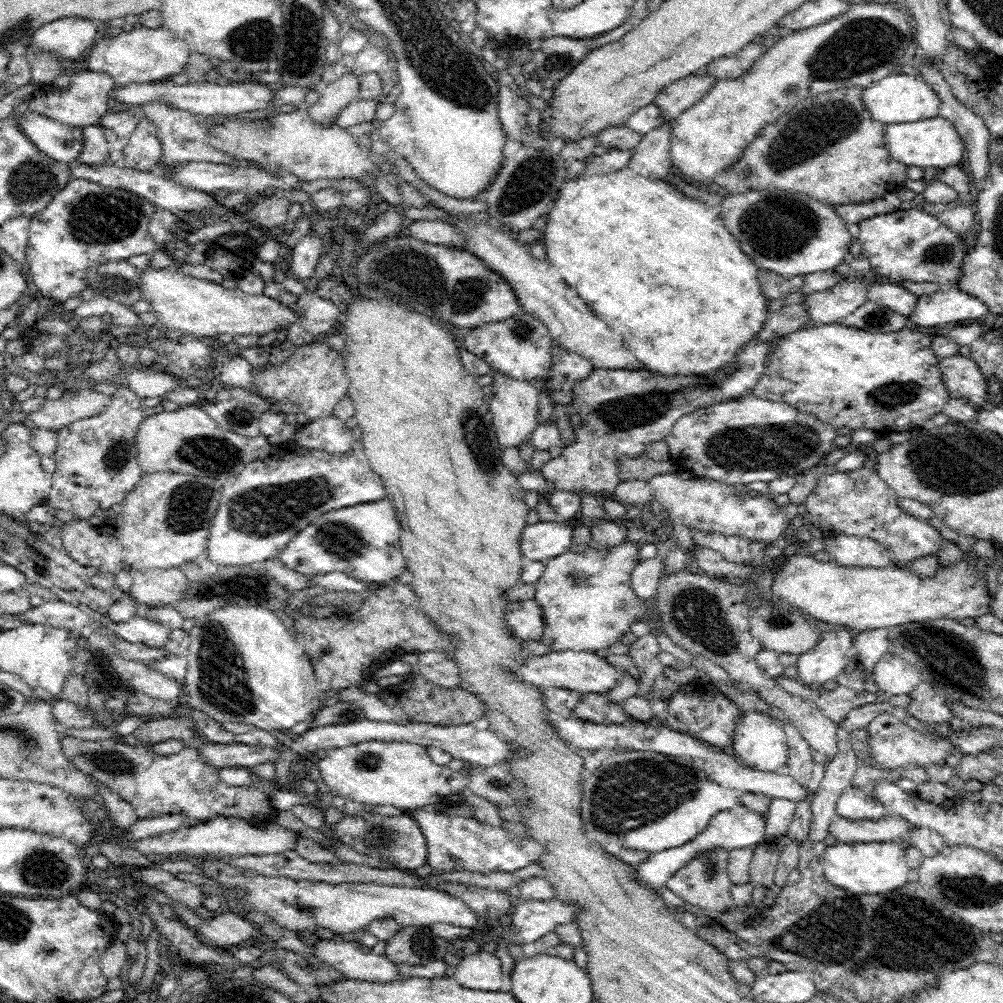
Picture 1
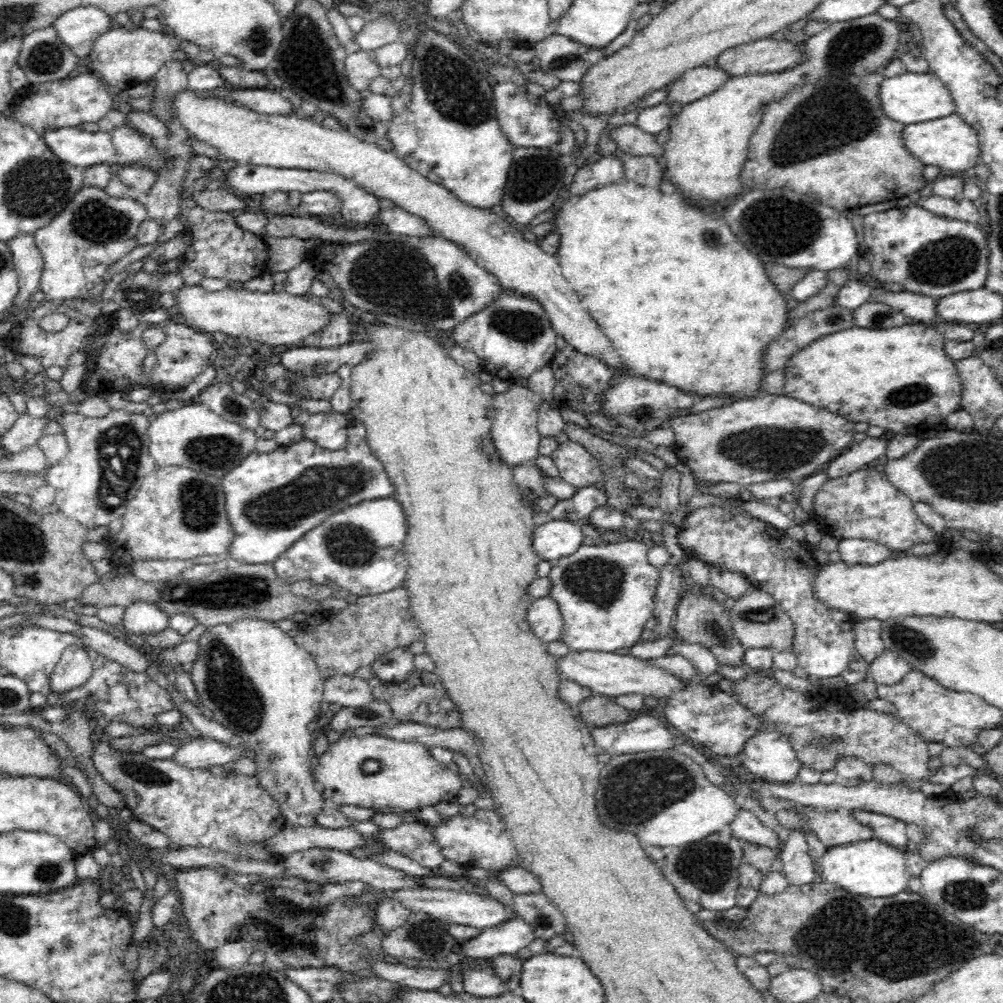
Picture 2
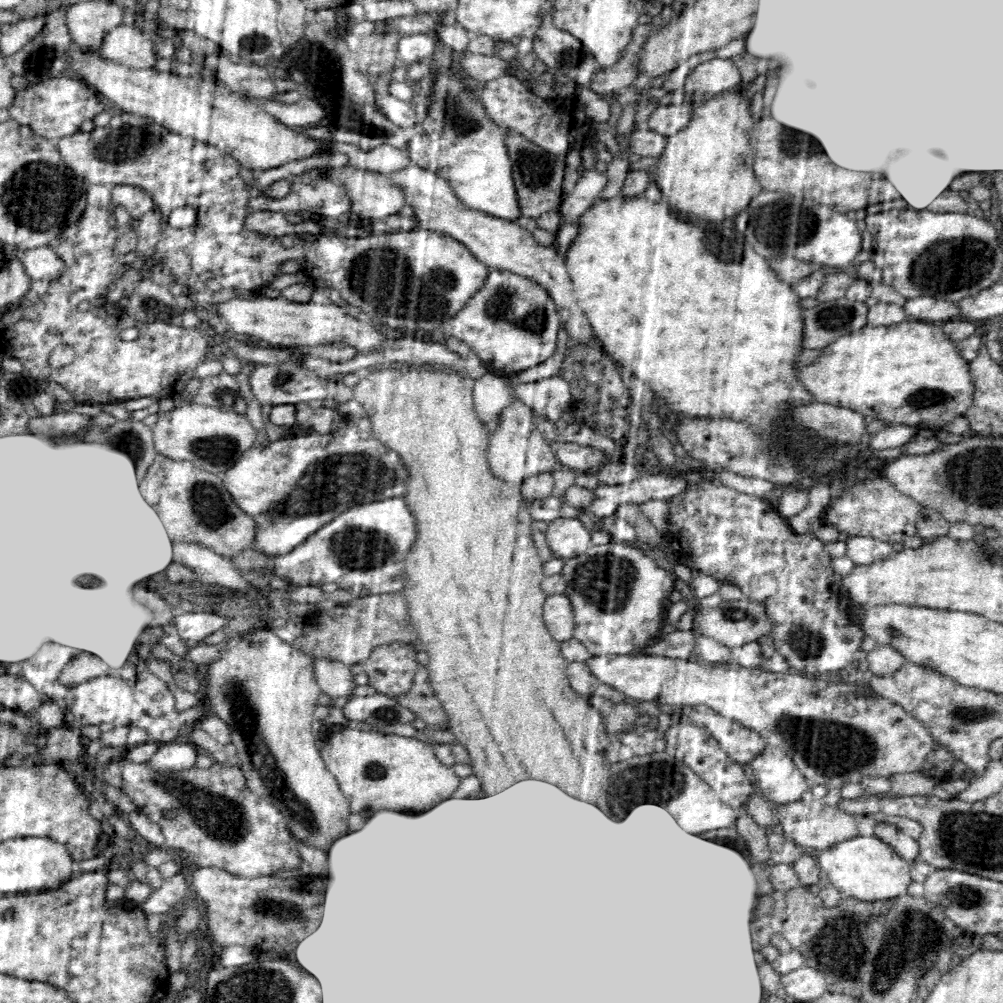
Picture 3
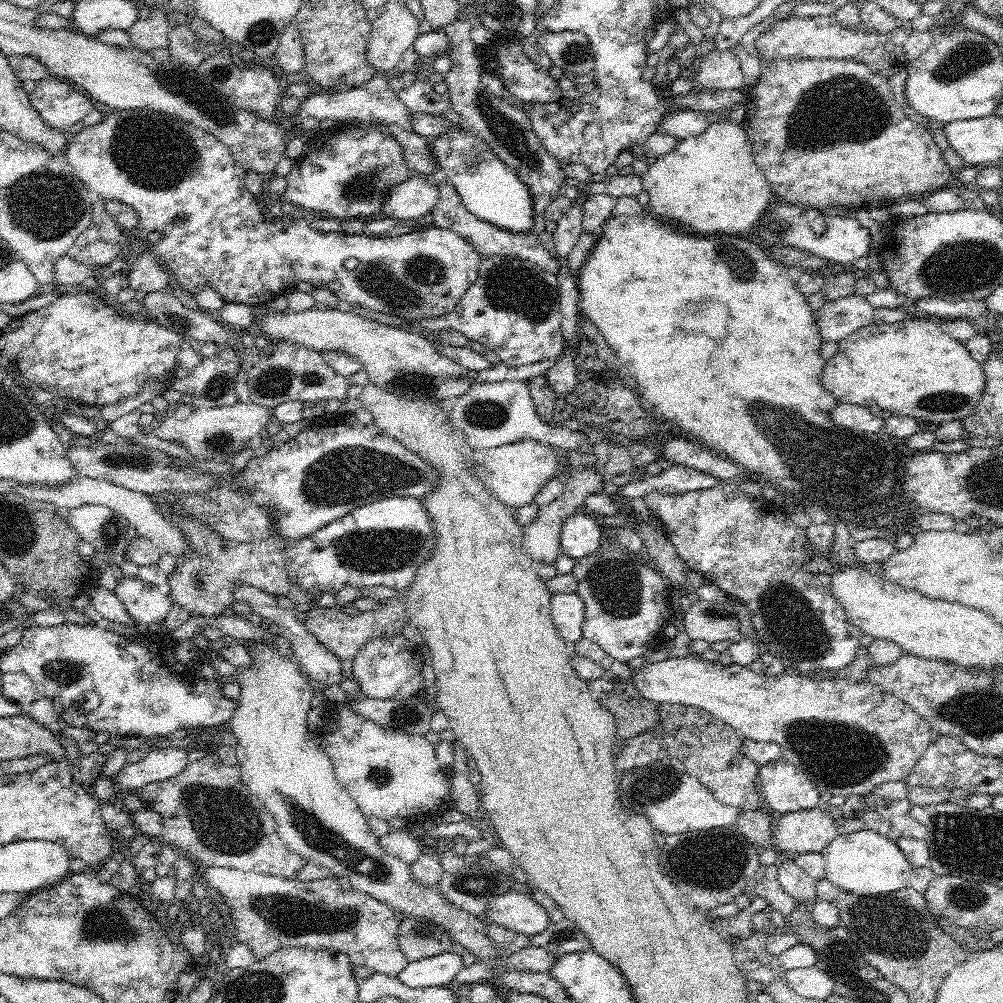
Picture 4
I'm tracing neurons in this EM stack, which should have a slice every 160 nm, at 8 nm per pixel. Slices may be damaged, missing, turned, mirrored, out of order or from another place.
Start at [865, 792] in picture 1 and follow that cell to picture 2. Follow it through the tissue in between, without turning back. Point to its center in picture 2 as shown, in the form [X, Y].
[886, 829]

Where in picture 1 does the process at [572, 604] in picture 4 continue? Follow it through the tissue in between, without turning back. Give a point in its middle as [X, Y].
[527, 619]

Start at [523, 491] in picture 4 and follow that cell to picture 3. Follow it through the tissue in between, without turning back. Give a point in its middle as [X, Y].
[517, 452]

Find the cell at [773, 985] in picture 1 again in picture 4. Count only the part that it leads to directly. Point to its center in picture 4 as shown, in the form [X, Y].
[810, 983]

